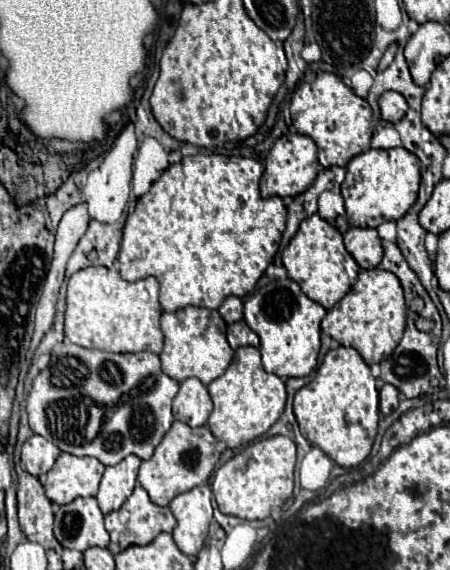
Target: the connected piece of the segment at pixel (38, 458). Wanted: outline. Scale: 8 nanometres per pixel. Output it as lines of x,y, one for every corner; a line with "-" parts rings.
34,434
22,446
22,464
32,476
44,476
60,456
60,450
46,438

